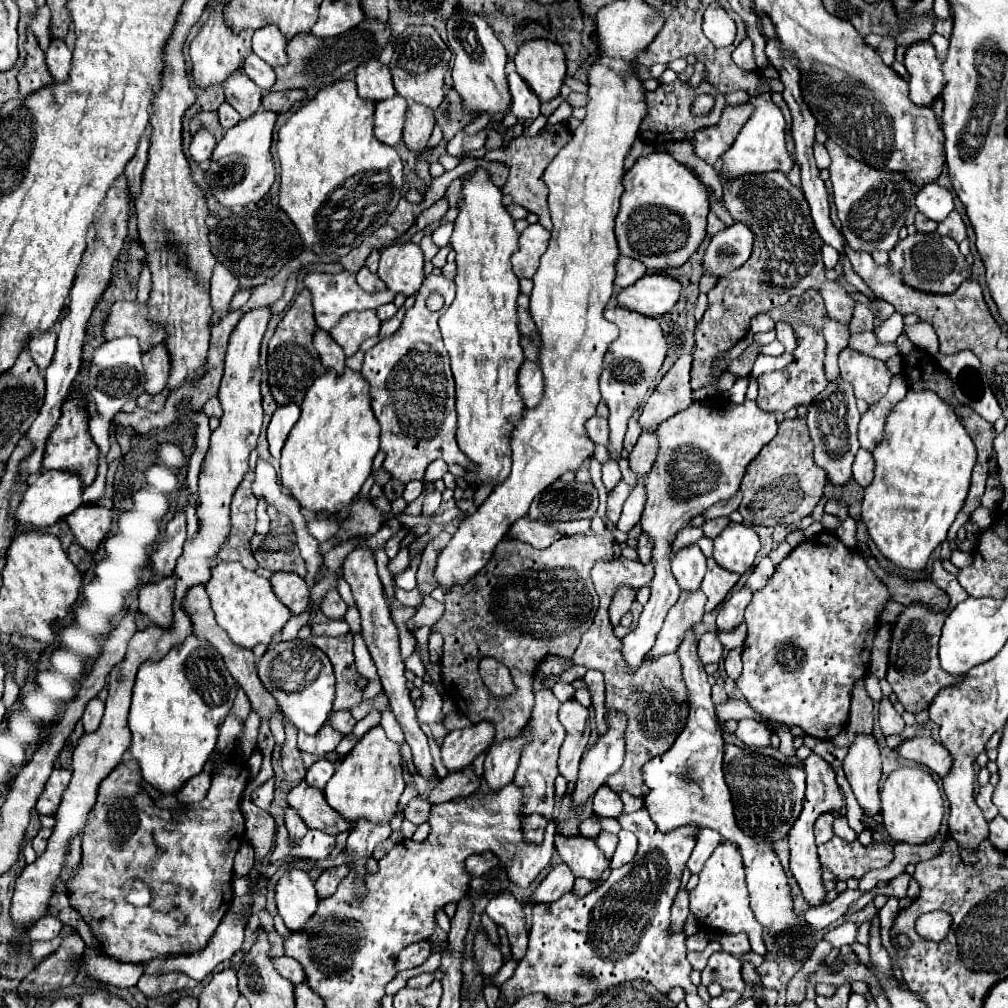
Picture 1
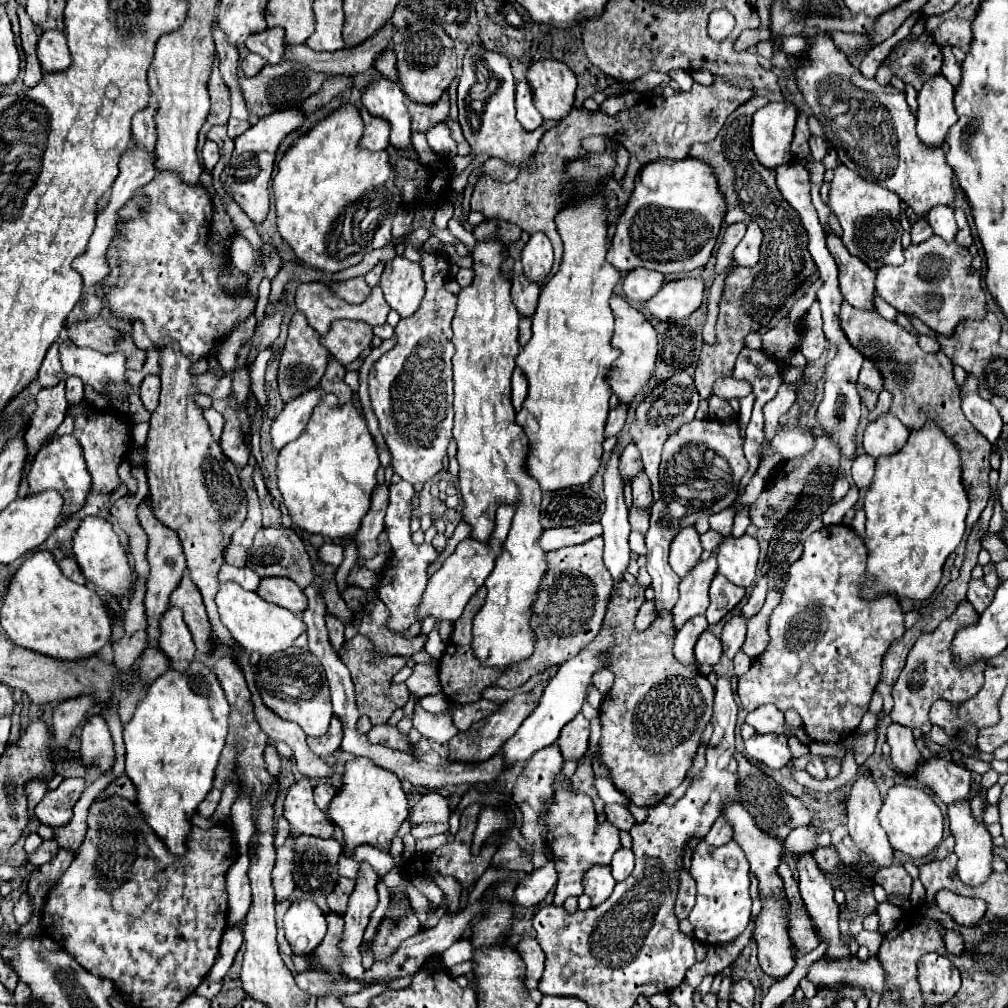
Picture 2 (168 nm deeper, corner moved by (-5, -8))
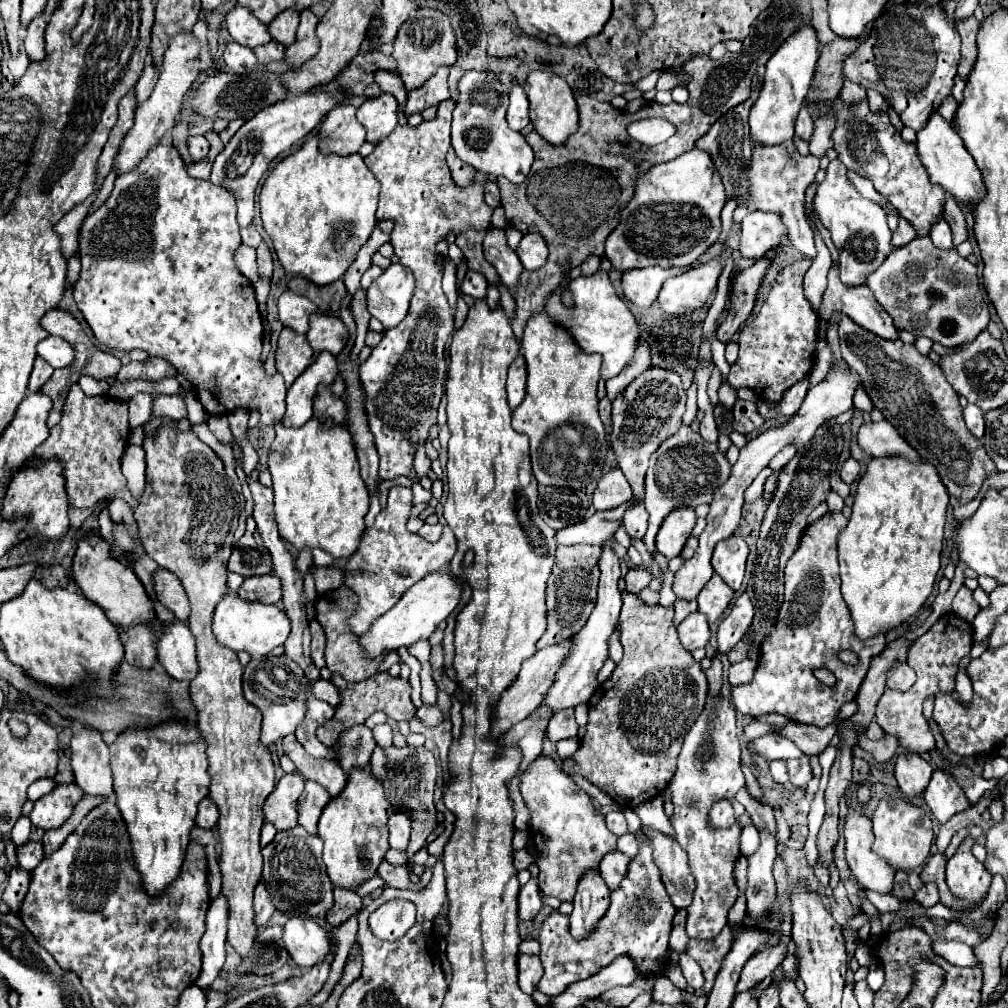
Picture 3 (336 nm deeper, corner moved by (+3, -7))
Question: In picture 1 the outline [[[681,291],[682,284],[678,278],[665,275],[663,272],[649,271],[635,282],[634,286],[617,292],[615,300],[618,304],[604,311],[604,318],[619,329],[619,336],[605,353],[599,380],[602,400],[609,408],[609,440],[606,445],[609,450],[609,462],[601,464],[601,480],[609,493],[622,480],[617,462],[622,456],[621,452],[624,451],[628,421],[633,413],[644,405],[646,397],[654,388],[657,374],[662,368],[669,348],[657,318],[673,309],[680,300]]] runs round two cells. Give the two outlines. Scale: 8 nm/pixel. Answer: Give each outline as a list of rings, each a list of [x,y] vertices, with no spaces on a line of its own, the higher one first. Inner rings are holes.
[[[649,271],[634,286],[617,292],[615,300],[622,308],[658,318],[673,309],[680,300],[681,291],[682,284],[678,278],[663,272]]]
[[[618,304],[606,308],[604,318],[619,329],[619,336],[610,344],[607,353],[605,353],[603,370],[599,380],[602,400],[609,408],[609,440],[606,445],[607,450],[609,450],[609,462],[601,464],[601,480],[607,492],[610,493],[617,486],[617,483],[622,480],[621,470],[619,470],[617,462],[622,456],[621,452],[624,451],[628,421],[633,413],[644,405],[646,397],[654,388],[657,374],[659,369],[662,368],[669,344],[657,318],[622,308]]]

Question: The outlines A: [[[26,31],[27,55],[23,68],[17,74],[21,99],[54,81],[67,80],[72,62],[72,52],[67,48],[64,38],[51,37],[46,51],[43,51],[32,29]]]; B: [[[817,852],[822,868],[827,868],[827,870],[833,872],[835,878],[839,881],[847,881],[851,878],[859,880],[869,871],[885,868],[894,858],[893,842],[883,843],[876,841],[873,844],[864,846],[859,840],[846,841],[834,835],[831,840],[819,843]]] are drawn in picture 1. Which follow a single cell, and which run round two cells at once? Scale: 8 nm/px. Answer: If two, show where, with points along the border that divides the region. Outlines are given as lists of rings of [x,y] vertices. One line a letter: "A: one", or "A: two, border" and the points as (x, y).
A: two, border (44, 51), (44, 62), (53, 81)
B: one

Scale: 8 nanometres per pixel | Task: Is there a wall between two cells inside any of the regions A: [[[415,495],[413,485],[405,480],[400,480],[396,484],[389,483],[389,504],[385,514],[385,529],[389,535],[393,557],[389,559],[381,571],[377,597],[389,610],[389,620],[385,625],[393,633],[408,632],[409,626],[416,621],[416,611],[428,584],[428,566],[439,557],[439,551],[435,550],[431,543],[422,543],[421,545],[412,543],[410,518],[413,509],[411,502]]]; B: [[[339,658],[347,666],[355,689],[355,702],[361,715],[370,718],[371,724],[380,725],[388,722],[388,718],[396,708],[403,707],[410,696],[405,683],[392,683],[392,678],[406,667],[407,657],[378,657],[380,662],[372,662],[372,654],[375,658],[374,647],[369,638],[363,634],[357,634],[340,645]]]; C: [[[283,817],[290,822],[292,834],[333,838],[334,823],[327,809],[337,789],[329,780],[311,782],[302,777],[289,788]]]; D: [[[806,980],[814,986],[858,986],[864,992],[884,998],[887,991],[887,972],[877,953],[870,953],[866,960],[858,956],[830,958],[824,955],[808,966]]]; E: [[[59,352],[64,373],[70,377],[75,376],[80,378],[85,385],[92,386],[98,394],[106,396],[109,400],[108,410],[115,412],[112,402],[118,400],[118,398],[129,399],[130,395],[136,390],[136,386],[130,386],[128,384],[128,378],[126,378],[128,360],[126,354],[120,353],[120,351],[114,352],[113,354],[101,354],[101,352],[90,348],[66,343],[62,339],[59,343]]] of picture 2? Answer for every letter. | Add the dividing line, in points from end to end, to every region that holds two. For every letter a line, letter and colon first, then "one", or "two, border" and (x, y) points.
A: one
B: one
C: two, border (314, 782), (312, 785), (314, 802), (326, 811)
D: one
E: one

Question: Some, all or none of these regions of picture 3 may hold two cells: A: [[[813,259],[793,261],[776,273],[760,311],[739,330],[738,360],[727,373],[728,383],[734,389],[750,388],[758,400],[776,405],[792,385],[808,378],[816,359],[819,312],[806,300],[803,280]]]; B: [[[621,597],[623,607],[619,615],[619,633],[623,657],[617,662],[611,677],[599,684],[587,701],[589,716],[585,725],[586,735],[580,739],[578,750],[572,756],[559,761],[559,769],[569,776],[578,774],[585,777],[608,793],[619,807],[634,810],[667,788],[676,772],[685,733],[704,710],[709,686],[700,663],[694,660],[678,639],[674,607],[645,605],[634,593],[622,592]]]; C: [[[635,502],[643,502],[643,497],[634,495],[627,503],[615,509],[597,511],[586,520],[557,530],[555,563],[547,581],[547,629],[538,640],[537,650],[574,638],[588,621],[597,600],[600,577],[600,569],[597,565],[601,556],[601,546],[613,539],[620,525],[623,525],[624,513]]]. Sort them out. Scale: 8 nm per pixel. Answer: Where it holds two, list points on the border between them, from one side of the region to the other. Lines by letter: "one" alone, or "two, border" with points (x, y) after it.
A: one
B: one
C: two, border (557, 546), (560, 544), (577, 543), (600, 546)

